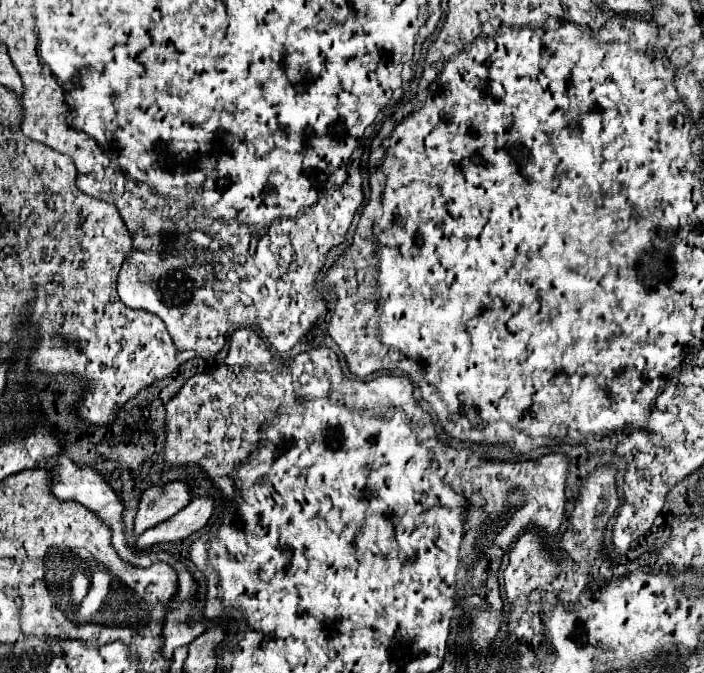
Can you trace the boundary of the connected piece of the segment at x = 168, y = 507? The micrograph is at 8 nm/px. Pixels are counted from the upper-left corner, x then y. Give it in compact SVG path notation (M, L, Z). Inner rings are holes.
M168 482L152 486L142 492L140 506L134 518L134 534L140 536L144 530L174 516L190 502L190 490L184 482Z

